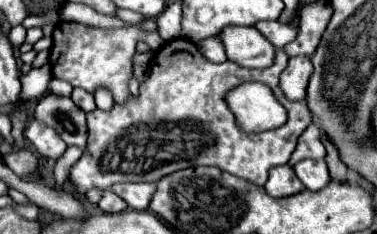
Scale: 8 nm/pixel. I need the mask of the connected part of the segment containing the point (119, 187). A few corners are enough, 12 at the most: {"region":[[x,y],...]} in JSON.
{"region":[[116,183],[112,191],[136,211],[148,209],[156,183]]}

